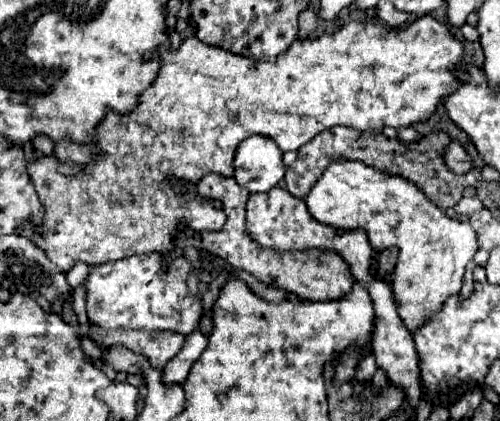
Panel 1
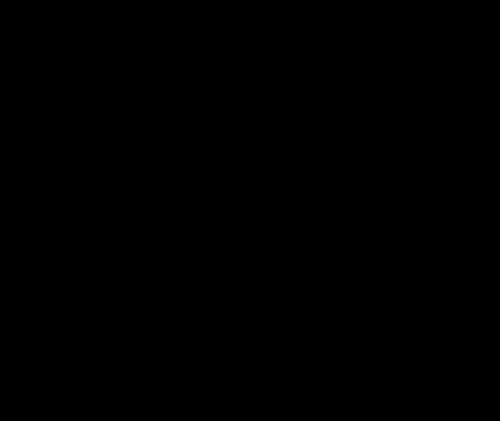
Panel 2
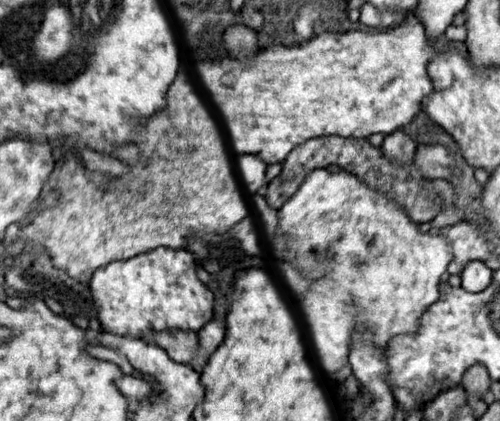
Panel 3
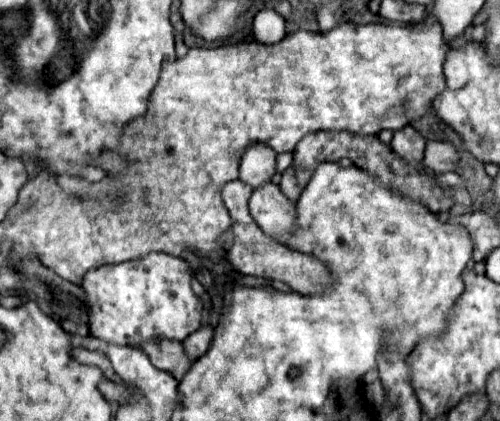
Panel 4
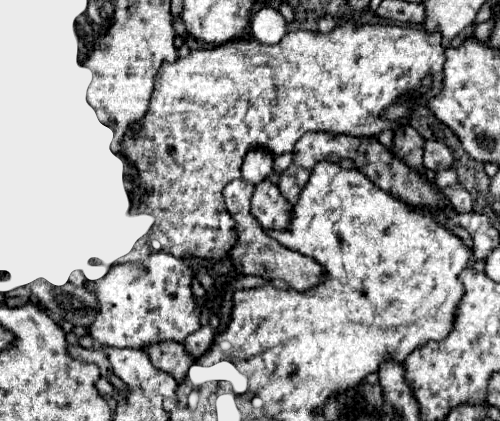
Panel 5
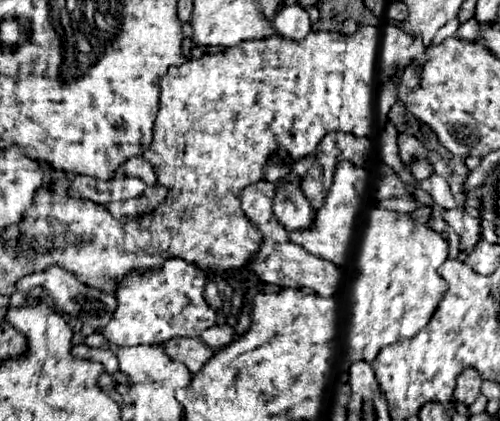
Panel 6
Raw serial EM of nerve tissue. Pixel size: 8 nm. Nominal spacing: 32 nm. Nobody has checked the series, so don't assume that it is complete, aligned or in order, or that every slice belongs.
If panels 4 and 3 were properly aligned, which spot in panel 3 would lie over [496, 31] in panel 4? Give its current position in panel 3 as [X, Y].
[479, 30]

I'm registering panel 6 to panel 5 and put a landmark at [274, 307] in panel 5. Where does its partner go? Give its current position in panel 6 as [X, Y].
[299, 314]

